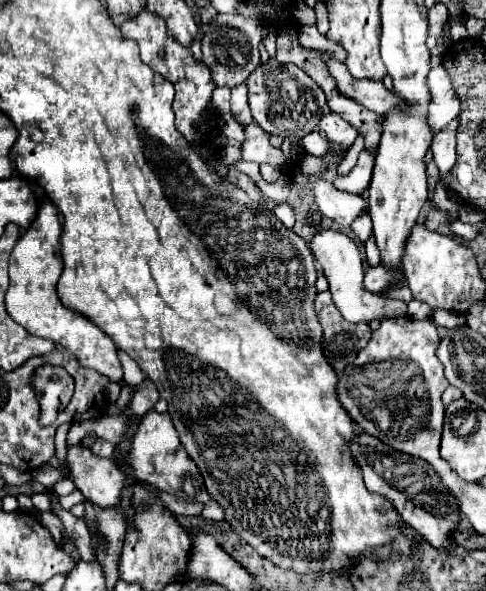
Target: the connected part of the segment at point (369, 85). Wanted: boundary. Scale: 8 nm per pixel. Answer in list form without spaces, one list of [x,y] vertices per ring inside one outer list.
[[[328,59],[326,67],[328,67],[328,73],[336,79],[338,93],[348,99],[354,99],[356,103],[362,103],[362,107],[366,107],[368,111],[382,115],[392,107],[404,105],[404,101],[394,97],[392,91],[386,91],[380,81],[374,83],[370,79],[360,79],[360,81],[354,79],[348,67],[344,63],[338,63],[336,59]]]

